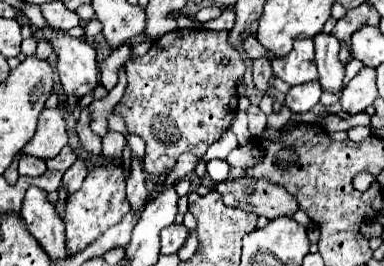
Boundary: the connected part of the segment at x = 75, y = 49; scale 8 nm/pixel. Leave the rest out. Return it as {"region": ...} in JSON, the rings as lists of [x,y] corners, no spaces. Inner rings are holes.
{"region":[[[53,27],[37,29],[33,37],[35,41],[45,39],[51,43],[57,57],[55,71],[59,73],[61,85],[67,95],[83,97],[97,87],[97,53],[85,39],[71,37],[69,33],[57,31]]]}

